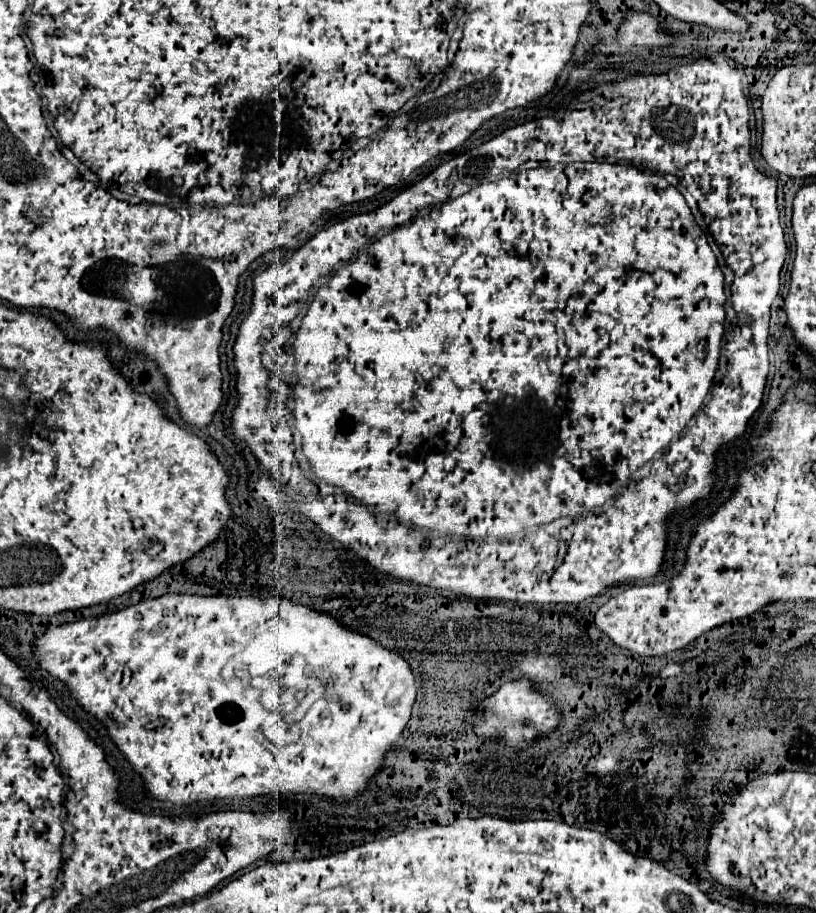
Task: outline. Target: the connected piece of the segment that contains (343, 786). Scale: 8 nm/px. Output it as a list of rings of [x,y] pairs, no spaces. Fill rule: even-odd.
[[[164,595],[158,599],[142,601],[138,605],[126,607],[122,611],[102,615],[96,619],[82,619],[76,623],[50,627],[38,641],[34,649],[40,667],[62,679],[70,691],[72,697],[82,703],[86,711],[92,715],[106,719],[112,717],[120,725],[110,727],[108,733],[114,739],[114,743],[120,747],[120,751],[126,755],[126,759],[132,763],[132,767],[144,777],[146,789],[152,797],[160,801],[180,803],[180,805],[192,805],[216,798],[232,798],[232,795],[240,797],[254,797],[254,795],[266,795],[272,791],[280,793],[318,793],[322,797],[354,797],[360,791],[368,787],[370,777],[378,771],[382,765],[384,753],[394,745],[402,729],[406,727],[410,719],[410,709],[416,699],[416,685],[414,685],[414,673],[410,665],[404,659],[398,659],[398,655],[392,655],[388,649],[372,643],[372,639],[366,639],[364,635],[356,635],[338,623],[332,623],[326,615],[316,615],[316,611],[308,611],[308,607],[300,607],[300,603],[288,603],[288,599],[258,599],[258,597],[198,597],[198,595]],[[294,659],[304,659],[304,677],[308,679],[320,679],[326,687],[324,693],[318,695],[310,709],[304,713],[300,721],[290,723],[286,719],[288,713],[296,711],[298,703],[304,699],[306,691],[296,691],[294,699],[288,703],[280,701],[278,693],[278,679],[286,677],[286,669],[294,663]]]

